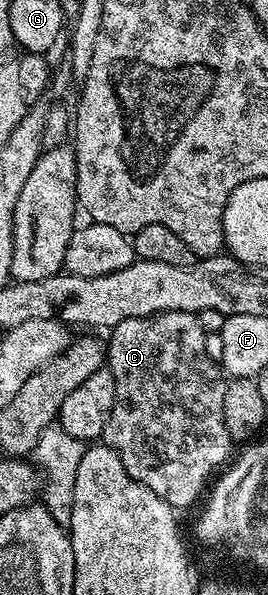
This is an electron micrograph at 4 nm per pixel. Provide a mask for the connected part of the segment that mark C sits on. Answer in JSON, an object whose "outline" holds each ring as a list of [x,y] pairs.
{"outline":[[[165,310],[159,314],[149,314],[143,318],[129,318],[118,323],[109,331],[110,340],[108,339],[108,368],[114,377],[116,384],[116,396],[112,404],[112,412],[108,416],[108,424],[104,424],[100,435],[101,441],[107,446],[111,446],[120,456],[128,476],[140,484],[144,484],[160,500],[164,500],[168,505],[175,508],[181,506],[190,506],[202,494],[202,489],[206,486],[206,481],[210,478],[210,473],[225,460],[230,454],[232,439],[224,424],[224,392],[226,391],[223,379],[213,378],[210,374],[205,374],[202,369],[208,365],[208,357],[205,352],[206,333],[198,326],[197,314],[189,314],[183,310]]]}

